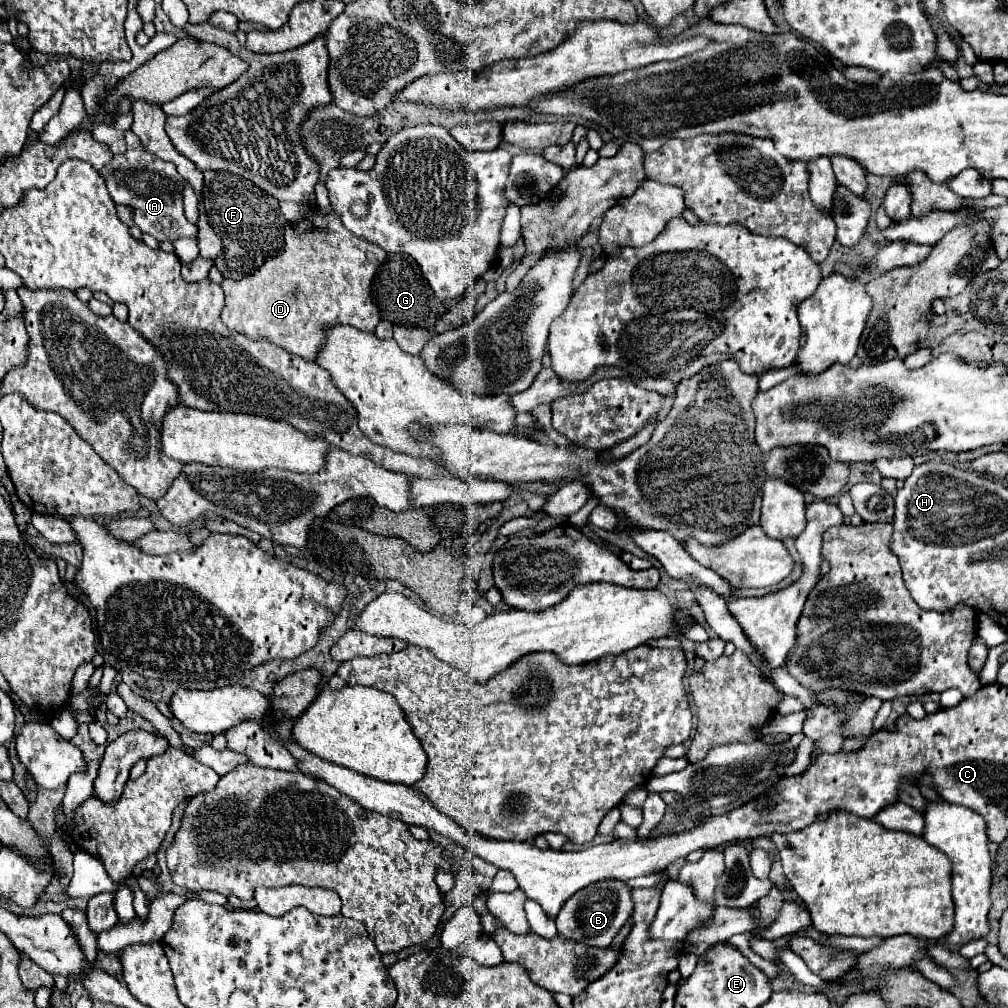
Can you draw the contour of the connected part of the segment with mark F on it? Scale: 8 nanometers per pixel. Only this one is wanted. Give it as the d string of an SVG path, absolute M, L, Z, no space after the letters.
M206 170L204 200L206 200L204 206L208 224L218 234L224 246L222 258L216 260L216 268L222 272L222 276L242 280L244 276L254 274L266 262L266 258L282 250L281 243L286 222L284 214L278 208L278 200L262 192L256 184L230 172Z

